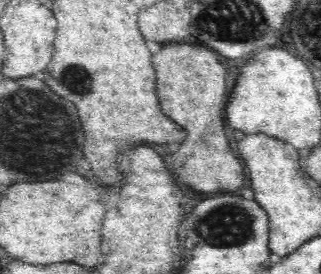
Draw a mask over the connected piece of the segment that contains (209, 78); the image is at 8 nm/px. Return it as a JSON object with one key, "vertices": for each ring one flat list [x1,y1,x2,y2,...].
{"vertices":[[166,45,160,53,154,55,154,69,156,69,156,89,158,89,158,99,162,103,164,113,174,119,178,125,186,127,188,139,182,141,180,149,172,155,172,173,176,173,178,181,194,187,196,191,204,193,214,193,214,191,234,191,236,187,244,185,244,167,238,161,238,157,230,151,230,141,224,129,224,119,222,111,226,107,226,69,218,61,216,53,206,49,206,47,194,47,194,45]]}

